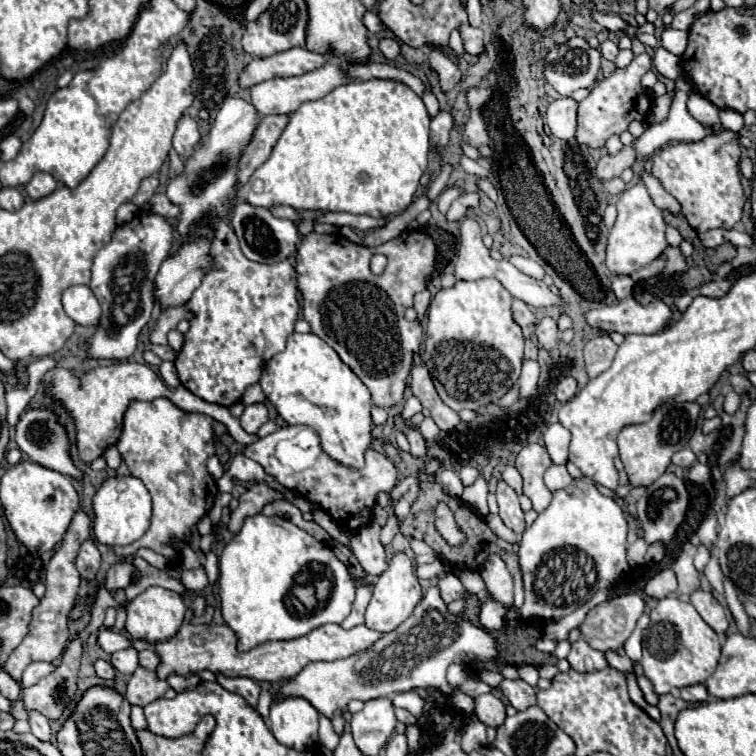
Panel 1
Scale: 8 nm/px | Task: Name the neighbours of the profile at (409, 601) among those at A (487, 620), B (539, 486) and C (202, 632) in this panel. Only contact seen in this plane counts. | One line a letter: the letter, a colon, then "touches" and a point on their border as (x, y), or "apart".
A: apart
B: apart
C: touches (372, 629)

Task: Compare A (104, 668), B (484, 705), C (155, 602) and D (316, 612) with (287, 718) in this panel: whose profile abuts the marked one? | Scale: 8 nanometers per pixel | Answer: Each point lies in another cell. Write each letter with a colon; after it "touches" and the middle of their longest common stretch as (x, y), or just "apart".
A: apart
B: apart
C: apart
D: apart

